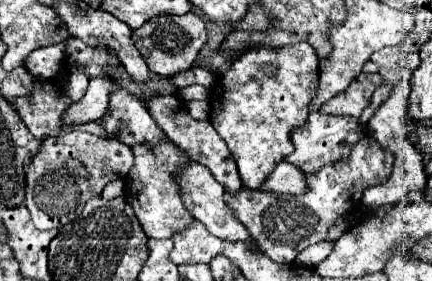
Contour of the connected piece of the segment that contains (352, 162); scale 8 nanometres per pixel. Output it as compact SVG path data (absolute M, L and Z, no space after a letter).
M364 137L356 145L352 145L350 157L330 163L322 167L318 173L306 175L308 191L300 195L284 195L276 197L272 193L242 189L236 197L228 197L228 207L232 215L248 229L252 241L258 245L262 253L266 253L272 261L280 265L294 263L296 255L306 247L324 241L328 225L340 213L354 213L360 207L360 199L364 189L372 185L382 185L388 181L394 169L392 153L384 151L374 137Z

